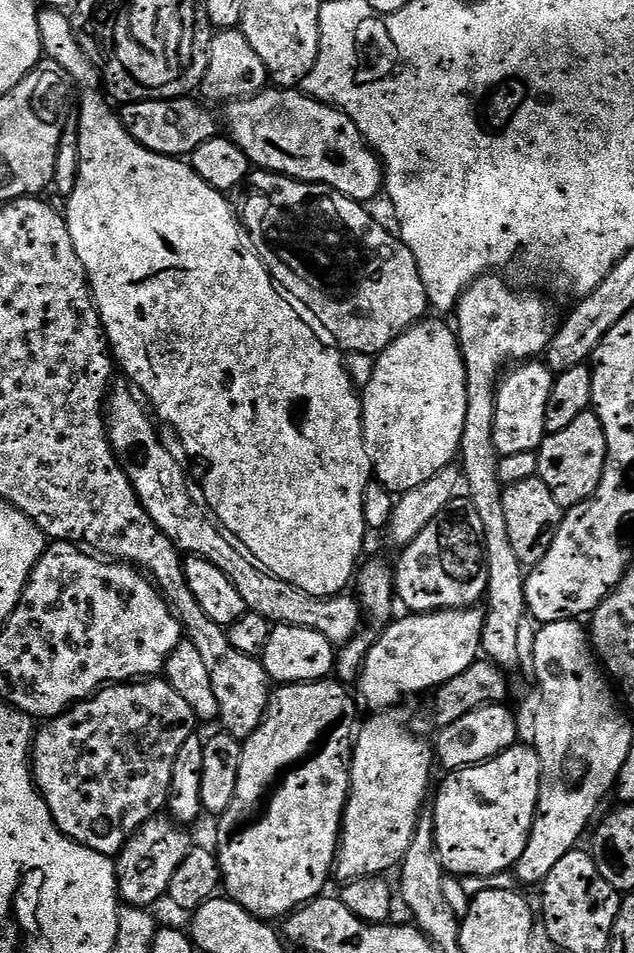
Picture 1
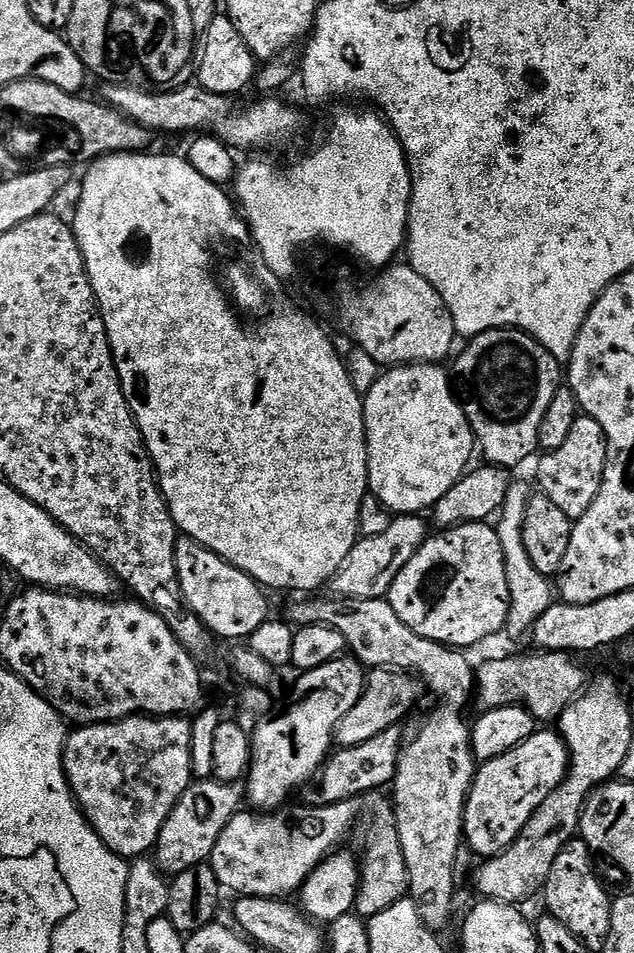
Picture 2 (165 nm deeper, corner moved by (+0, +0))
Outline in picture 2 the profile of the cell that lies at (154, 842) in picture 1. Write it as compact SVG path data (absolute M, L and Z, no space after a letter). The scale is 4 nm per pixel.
M218 779L196 780L192 785L181 791L174 810L166 818L162 830L156 839L154 849L154 863L165 877L171 878L182 874L182 870L190 870L194 866L211 861L212 851L222 838L224 832L229 831L236 811L246 800L246 792L239 783L224 784Z

